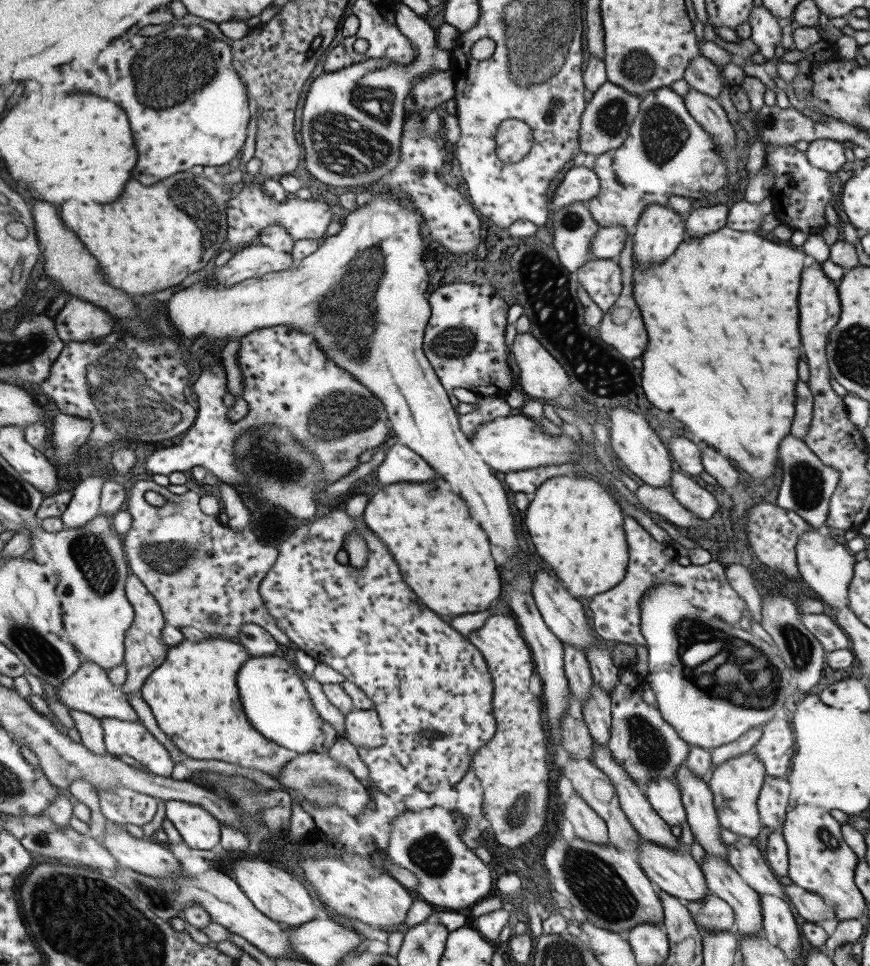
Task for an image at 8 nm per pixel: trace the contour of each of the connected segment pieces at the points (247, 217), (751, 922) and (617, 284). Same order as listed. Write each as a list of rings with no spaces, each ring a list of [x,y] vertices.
[[[251,183],[242,188],[241,192],[234,194],[234,198],[228,202],[226,208],[228,222],[228,240],[226,247],[246,246],[255,242],[262,230],[272,226],[284,227],[294,241],[305,239],[325,238],[326,230],[332,220],[332,208],[318,200],[300,200],[293,195],[286,202],[276,202],[263,190],[262,186]]]
[[[706,853],[704,860],[699,864],[700,870],[703,870],[707,887],[710,892],[718,898],[725,900],[733,909],[735,914],[734,930],[738,936],[753,937],[754,935],[764,935],[764,926],[762,922],[762,907],[759,894],[744,882],[744,879],[736,872],[736,869],[729,865],[724,859]]]
[[[590,259],[574,273],[577,282],[604,313],[613,308],[623,289],[623,271],[615,259]]]

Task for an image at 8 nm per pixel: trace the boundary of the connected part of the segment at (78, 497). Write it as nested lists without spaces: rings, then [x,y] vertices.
[[[104,475],[87,477],[74,488],[70,503],[61,515],[65,528],[86,526],[99,514],[100,491],[109,478],[113,477]]]

